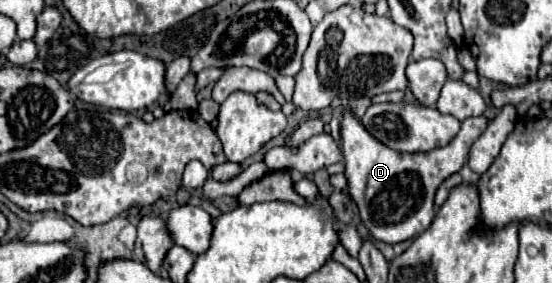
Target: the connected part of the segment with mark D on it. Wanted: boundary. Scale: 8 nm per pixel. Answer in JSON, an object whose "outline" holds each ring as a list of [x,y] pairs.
{"outline":[[[345,111],[341,123],[341,151],[345,159],[345,177],[349,183],[351,199],[357,203],[361,223],[367,227],[371,237],[385,243],[401,243],[423,233],[435,217],[433,199],[437,187],[465,165],[469,147],[487,129],[487,125],[489,119],[485,115],[469,117],[467,121],[463,121],[461,131],[447,147],[433,149],[427,153],[405,155],[373,139],[359,123],[359,119],[351,111]]]}

